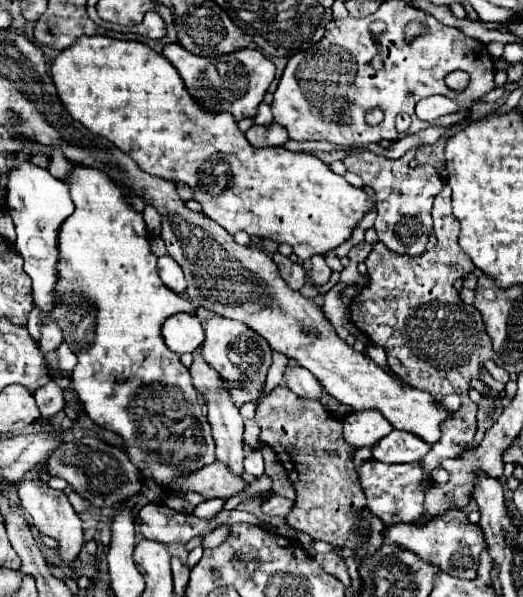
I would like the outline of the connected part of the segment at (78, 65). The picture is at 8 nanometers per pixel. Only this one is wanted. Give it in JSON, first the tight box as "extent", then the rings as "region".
{"extent":[52,36,372,260],"region":[[[82,36],[52,62],[52,80],[64,108],[74,120],[130,154],[140,170],[190,186],[194,200],[202,204],[202,214],[230,234],[244,230],[250,236],[290,244],[294,254],[306,260],[314,254],[326,254],[348,240],[358,220],[372,208],[372,200],[362,188],[348,184],[344,176],[334,174],[320,158],[306,152],[290,152],[284,146],[252,146],[228,112],[210,112],[198,104],[186,90],[178,70],[160,52],[142,42]]]}

